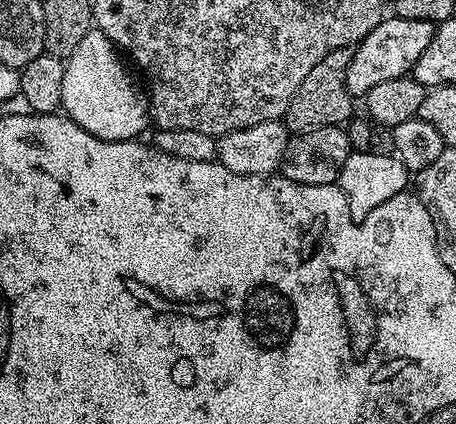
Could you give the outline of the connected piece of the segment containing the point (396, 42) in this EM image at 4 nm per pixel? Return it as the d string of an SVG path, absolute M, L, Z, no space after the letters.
M384 17L377 28L373 28L373 32L369 32L369 36L362 38L352 49L347 69L347 91L353 96L366 96L369 88L376 84L410 75L417 60L421 60L421 52L429 48L429 40L433 40L435 28L436 23L433 22Z

